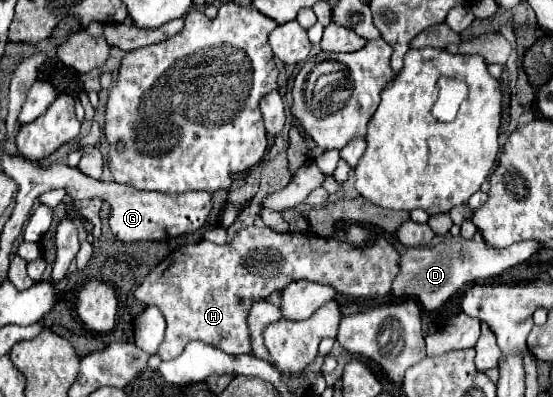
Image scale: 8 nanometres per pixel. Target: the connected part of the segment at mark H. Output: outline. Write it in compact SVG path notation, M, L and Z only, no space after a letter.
M247 226L241 228L229 244L217 246L206 240L187 244L175 250L171 256L167 256L159 266L155 266L145 280L137 288L137 300L149 306L157 306L167 322L165 340L159 348L161 360L173 360L183 352L183 348L191 340L201 340L205 344L211 344L215 348L221 348L229 356L239 354L253 354L251 348L251 336L247 326L247 312L255 300L267 300L273 292L281 292L287 284L295 280L313 280L313 282L325 282L337 288L341 294L349 296L365 296L365 298L377 298L391 292L391 282L399 272L399 252L381 236L371 238L371 244L365 244L365 248L355 248L347 244L343 238L321 238L321 236L309 236L305 232L275 232L267 226Z

